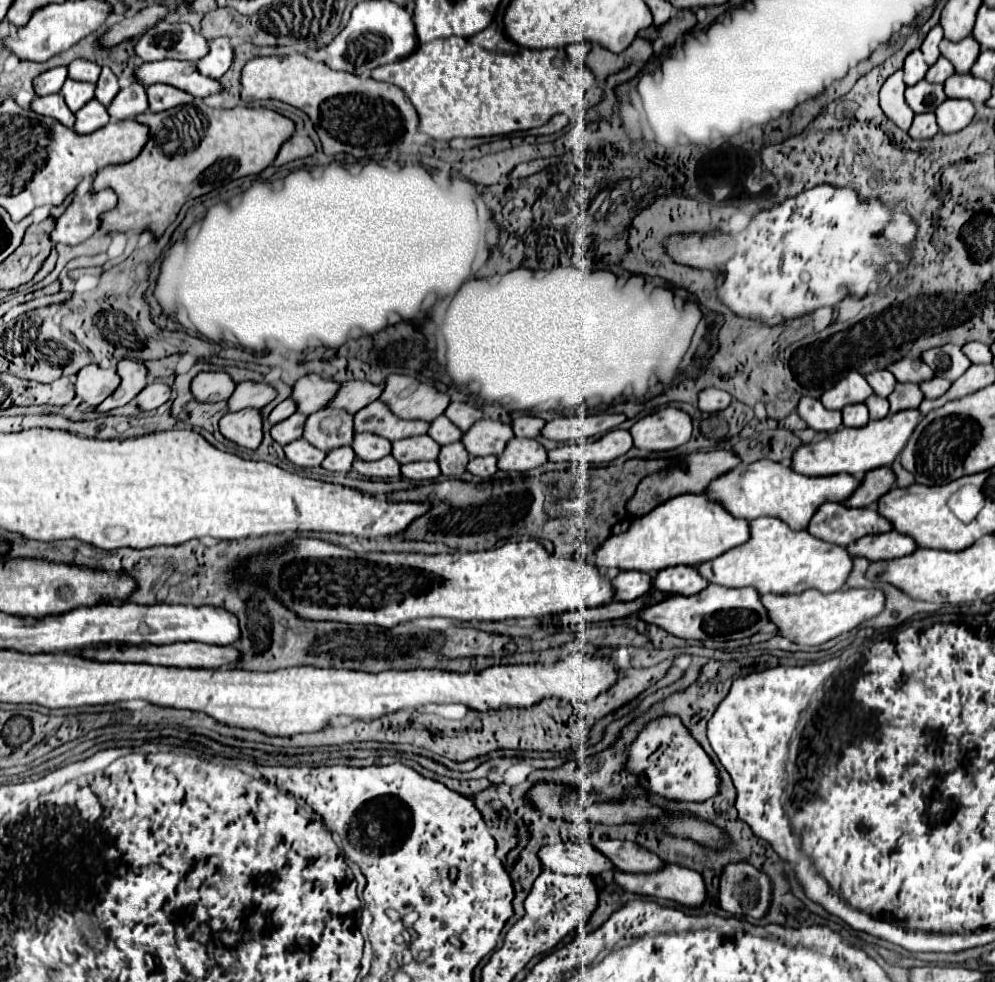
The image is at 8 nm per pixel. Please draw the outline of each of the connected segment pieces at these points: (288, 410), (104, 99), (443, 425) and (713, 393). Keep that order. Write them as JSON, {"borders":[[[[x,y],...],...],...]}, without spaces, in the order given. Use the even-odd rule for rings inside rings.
{"borders":[[[[289,397],[289,399],[281,401],[281,403],[279,403],[271,413],[269,413],[269,423],[271,423],[271,425],[275,425],[275,423],[279,423],[279,421],[287,419],[289,415],[293,415],[295,411],[297,411],[297,407],[295,407],[293,399]]],[[[103,67],[101,71],[101,77],[97,81],[97,91],[95,91],[95,99],[109,107],[109,103],[113,101],[113,97],[119,93],[119,83],[117,83],[117,77],[113,75],[113,71],[109,67]]],[[[445,415],[437,417],[431,421],[431,427],[427,431],[439,445],[447,445],[447,443],[455,443],[455,441],[461,441],[461,429],[455,427]]],[[[705,389],[699,393],[699,409],[705,413],[715,413],[715,411],[723,411],[729,407],[731,403],[731,395],[727,391],[721,389]]]]}

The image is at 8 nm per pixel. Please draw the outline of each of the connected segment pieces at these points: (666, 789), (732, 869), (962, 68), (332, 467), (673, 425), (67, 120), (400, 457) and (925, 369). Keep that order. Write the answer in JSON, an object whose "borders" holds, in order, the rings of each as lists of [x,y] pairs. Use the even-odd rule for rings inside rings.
{"borders":[[[[661,715],[659,719],[649,721],[639,731],[639,735],[635,737],[635,741],[631,741],[629,745],[625,745],[625,755],[627,755],[625,769],[631,771],[633,775],[637,775],[639,781],[641,781],[641,775],[643,775],[645,787],[653,795],[661,795],[665,799],[683,801],[683,803],[689,803],[689,801],[703,803],[703,801],[713,799],[715,795],[719,795],[719,783],[721,783],[721,779],[719,779],[717,767],[713,765],[713,761],[709,759],[709,755],[703,751],[703,747],[693,739],[693,735],[687,731],[687,727],[681,723],[681,719],[677,715]]],[[[729,863],[719,877],[721,909],[737,917],[763,919],[773,901],[771,879],[751,863]]],[[[971,35],[959,43],[951,43],[943,39],[939,45],[939,51],[943,57],[947,57],[953,63],[955,73],[969,73],[969,69],[979,57],[979,43]]],[[[337,447],[337,449],[331,449],[327,453],[327,457],[323,459],[323,467],[327,471],[341,471],[341,473],[347,473],[351,471],[351,463],[355,459],[355,453],[351,447]]],[[[675,407],[661,409],[649,417],[639,419],[631,429],[633,445],[647,451],[677,449],[691,437],[691,417]]],[[[59,93],[45,95],[45,97],[35,97],[33,103],[31,103],[31,109],[37,115],[45,115],[45,117],[57,119],[65,127],[73,127],[75,125],[75,115],[69,111],[69,107],[65,107],[65,101],[63,101],[63,97]]],[[[415,435],[395,441],[395,459],[403,463],[411,461],[437,461],[439,445],[429,435]]],[[[901,359],[893,365],[889,365],[887,369],[895,375],[895,379],[899,383],[917,383],[919,385],[919,383],[935,377],[933,369],[929,365],[925,365],[921,359]]]]}

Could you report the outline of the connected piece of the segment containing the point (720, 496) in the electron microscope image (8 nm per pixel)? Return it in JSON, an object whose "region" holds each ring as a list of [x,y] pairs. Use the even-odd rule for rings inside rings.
{"region":[[[759,459],[755,463],[749,463],[743,467],[739,473],[739,465],[721,475],[719,479],[713,479],[713,483],[707,485],[703,491],[707,499],[717,501],[725,511],[729,511],[737,519],[757,519],[757,517],[775,517],[787,523],[791,529],[801,531],[807,529],[809,519],[813,517],[813,511],[825,501],[841,501],[847,499],[855,489],[861,479],[853,475],[829,475],[829,477],[807,477],[799,475],[793,469],[769,461],[769,459]]]}

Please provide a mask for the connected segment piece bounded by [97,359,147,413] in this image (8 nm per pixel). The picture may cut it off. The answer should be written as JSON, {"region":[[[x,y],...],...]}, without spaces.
{"region":[[[123,359],[117,365],[117,375],[121,377],[121,383],[105,401],[101,401],[97,405],[99,413],[107,413],[107,411],[111,411],[115,407],[127,405],[147,385],[145,383],[147,369],[145,369],[143,363],[137,363],[137,361],[131,361],[131,359]]]}

